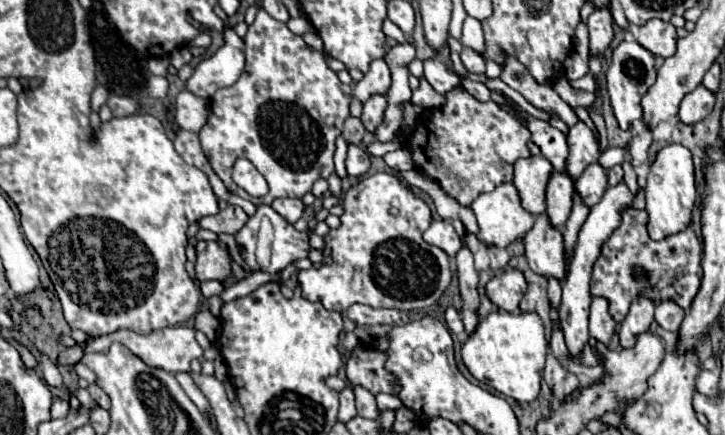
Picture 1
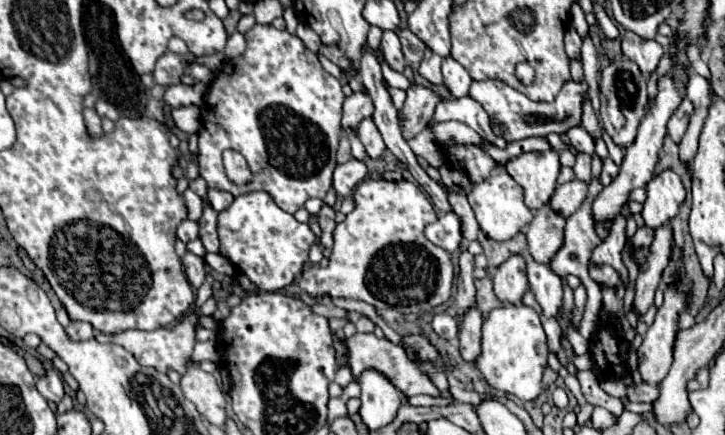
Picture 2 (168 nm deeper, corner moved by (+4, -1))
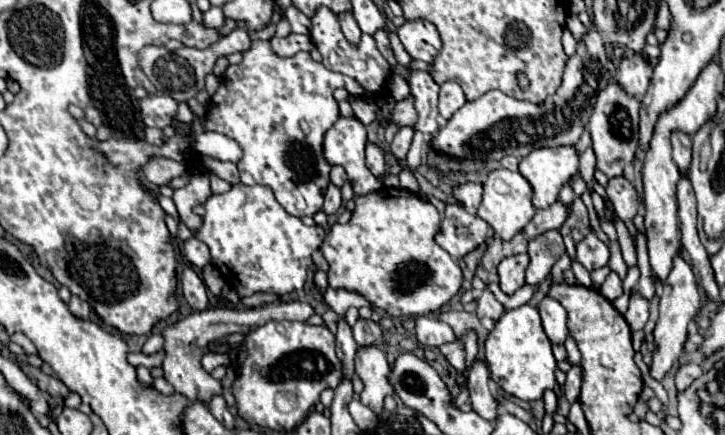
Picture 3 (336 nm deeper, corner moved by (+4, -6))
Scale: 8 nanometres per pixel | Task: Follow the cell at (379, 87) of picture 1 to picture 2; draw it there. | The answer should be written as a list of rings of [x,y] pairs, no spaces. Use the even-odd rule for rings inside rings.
[[[353,93],[351,97],[345,99],[343,103],[343,119],[341,119],[341,129],[353,129],[357,131],[359,123],[367,117],[373,115],[373,101],[367,93]]]

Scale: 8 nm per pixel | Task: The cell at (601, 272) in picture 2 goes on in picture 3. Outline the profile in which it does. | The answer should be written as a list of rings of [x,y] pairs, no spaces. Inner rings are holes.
[[[589,234],[577,244],[577,260],[593,272],[609,262],[609,250],[595,234]]]

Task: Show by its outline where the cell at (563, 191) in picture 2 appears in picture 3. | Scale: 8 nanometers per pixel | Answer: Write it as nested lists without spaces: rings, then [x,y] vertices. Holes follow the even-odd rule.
[[[557,200],[549,208],[537,210],[537,214],[533,216],[533,220],[527,224],[525,232],[529,234],[529,238],[535,238],[537,234],[547,232],[547,230],[559,230],[561,224],[565,222],[569,210],[571,210],[571,204],[563,204],[561,200]]]

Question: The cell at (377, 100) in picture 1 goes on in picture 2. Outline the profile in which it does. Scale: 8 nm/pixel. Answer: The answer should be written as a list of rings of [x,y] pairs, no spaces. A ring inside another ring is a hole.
[[[363,119],[359,129],[357,129],[357,135],[359,135],[361,143],[365,145],[365,151],[367,151],[369,159],[379,159],[383,155],[383,151],[387,149],[383,139],[381,139],[379,129],[373,123],[373,119]]]

